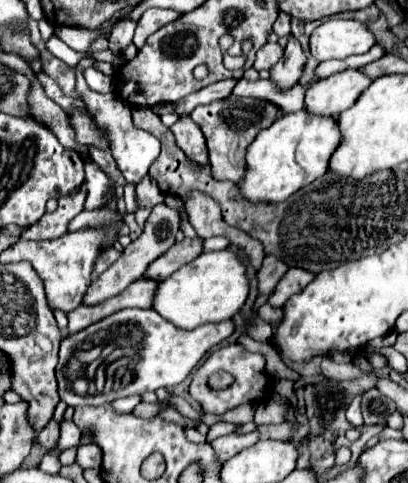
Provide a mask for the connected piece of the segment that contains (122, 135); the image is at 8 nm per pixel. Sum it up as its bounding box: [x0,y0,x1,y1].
[76,60,160,182]

